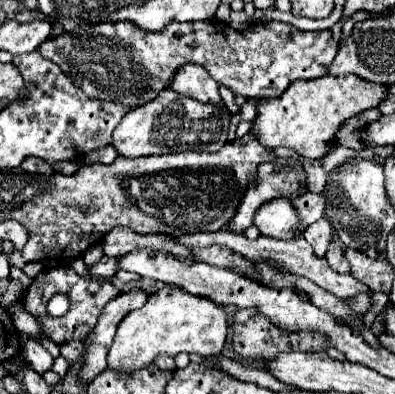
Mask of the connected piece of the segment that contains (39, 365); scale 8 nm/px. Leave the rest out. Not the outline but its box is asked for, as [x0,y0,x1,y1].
[24,339,54,375]

